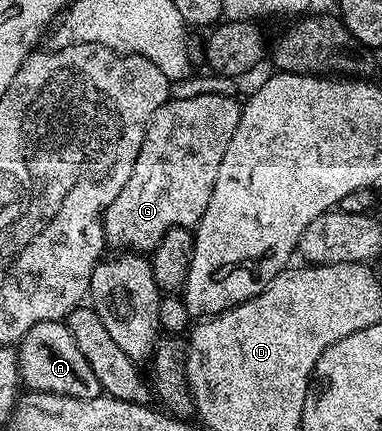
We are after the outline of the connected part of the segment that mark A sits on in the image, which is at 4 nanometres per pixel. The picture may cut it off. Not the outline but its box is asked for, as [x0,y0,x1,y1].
[19,322,102,399]

